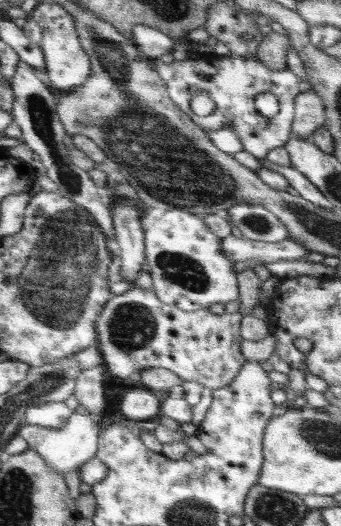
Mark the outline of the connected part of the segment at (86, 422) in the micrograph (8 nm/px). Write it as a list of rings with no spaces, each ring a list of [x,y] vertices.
[[[72,413],[61,429],[24,423],[18,428],[16,435],[23,437],[29,443],[29,449],[37,451],[49,468],[59,474],[66,475],[70,471],[78,471],[83,463],[97,454],[99,432],[99,419],[88,414]]]

